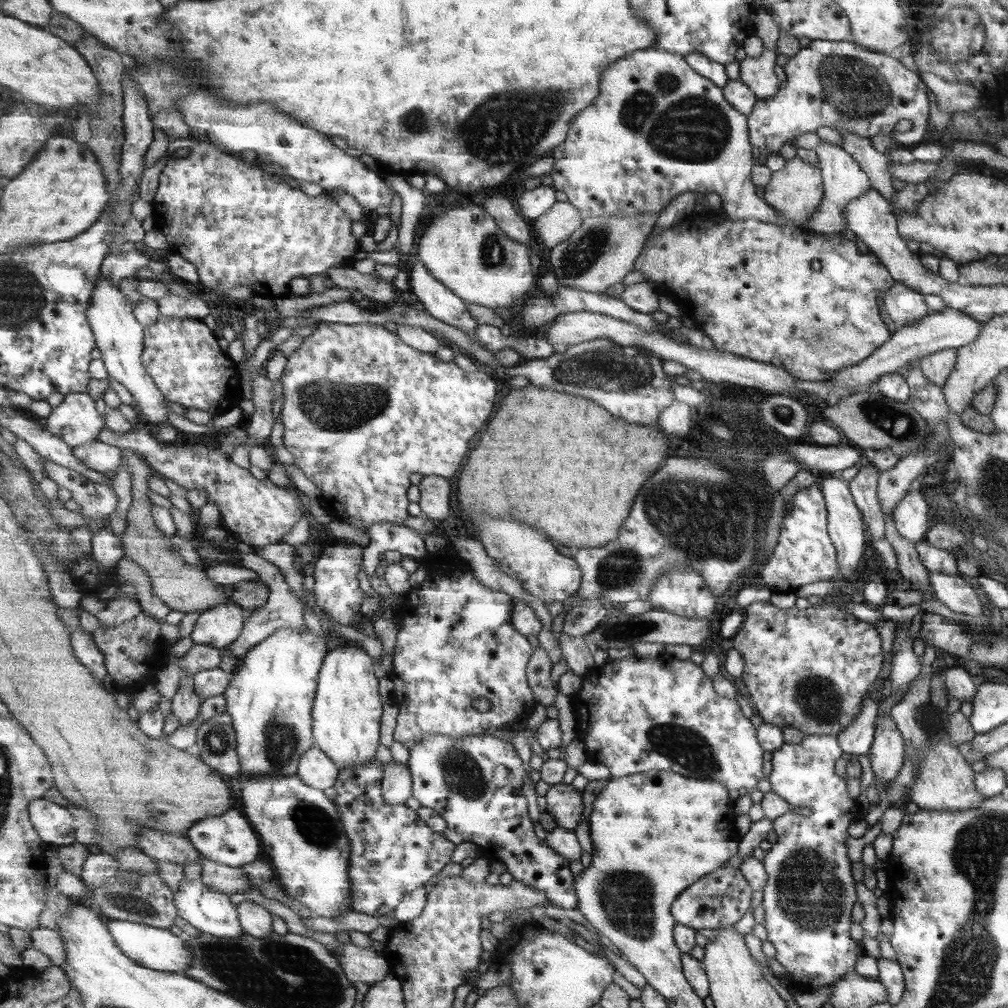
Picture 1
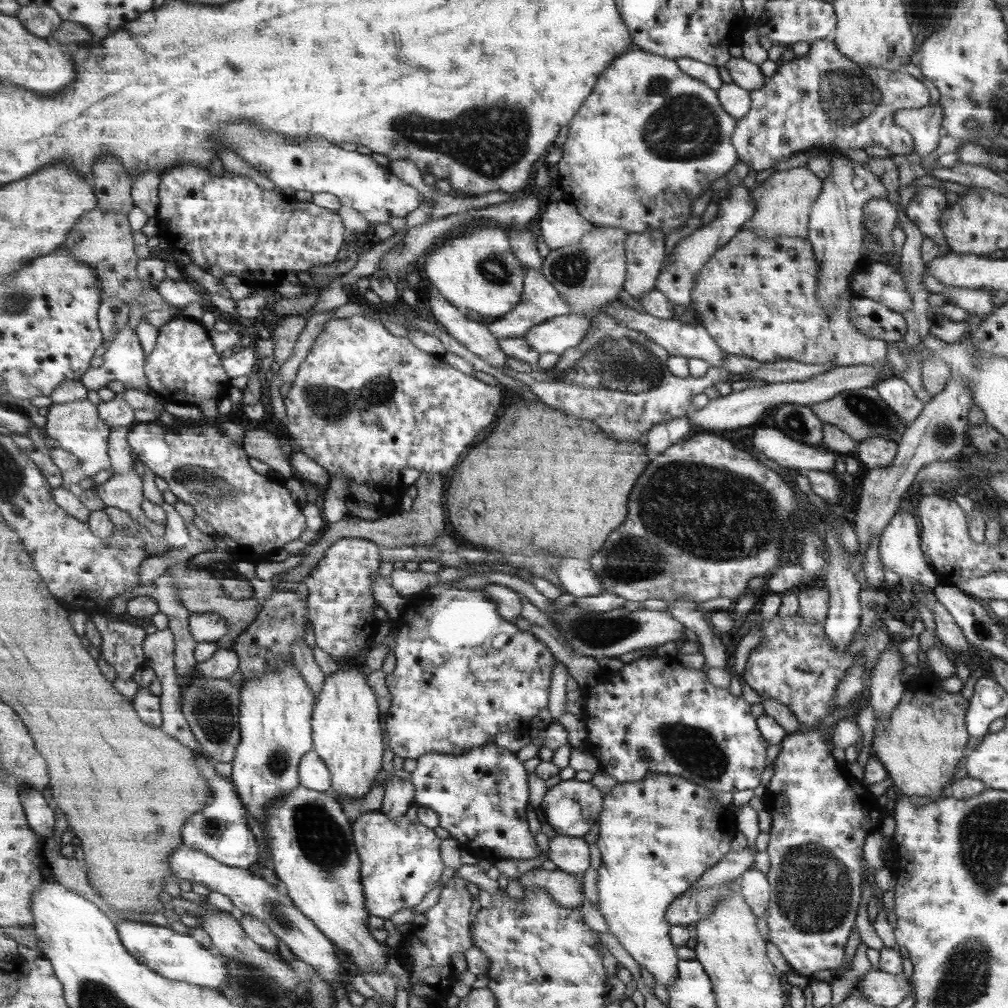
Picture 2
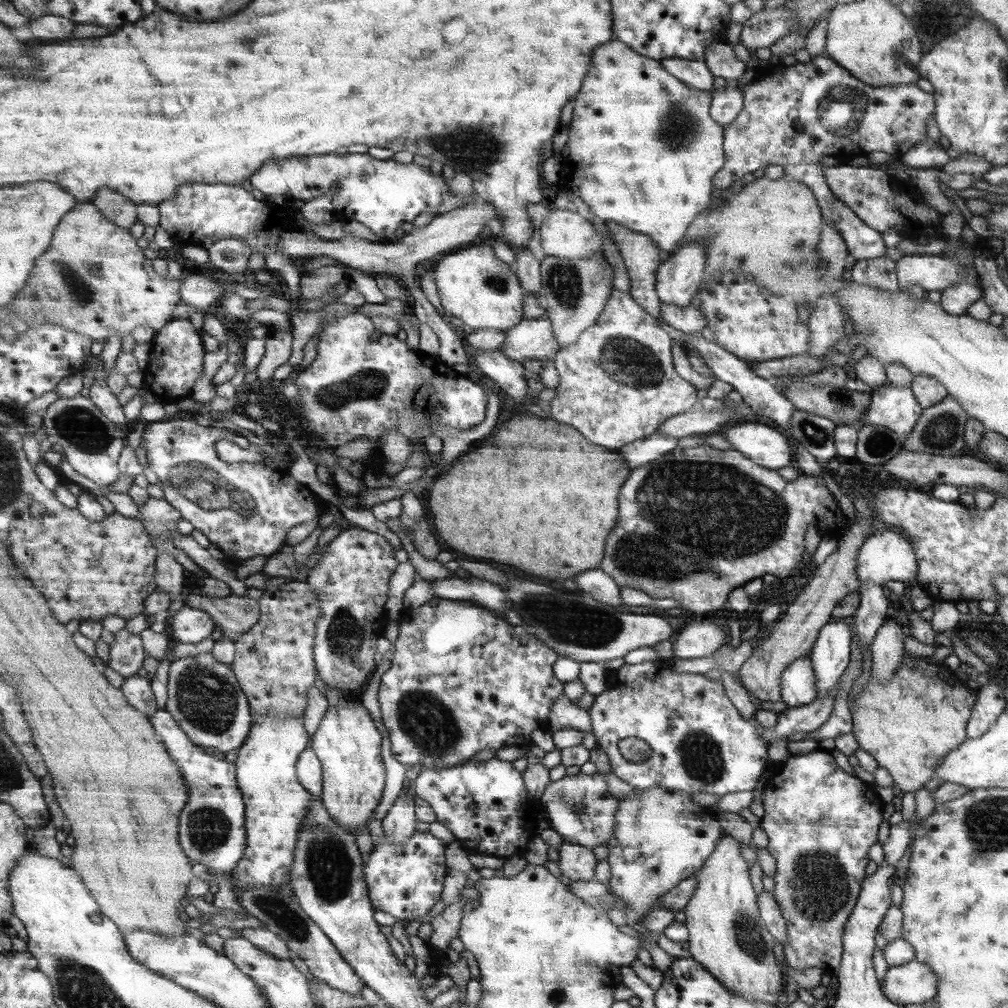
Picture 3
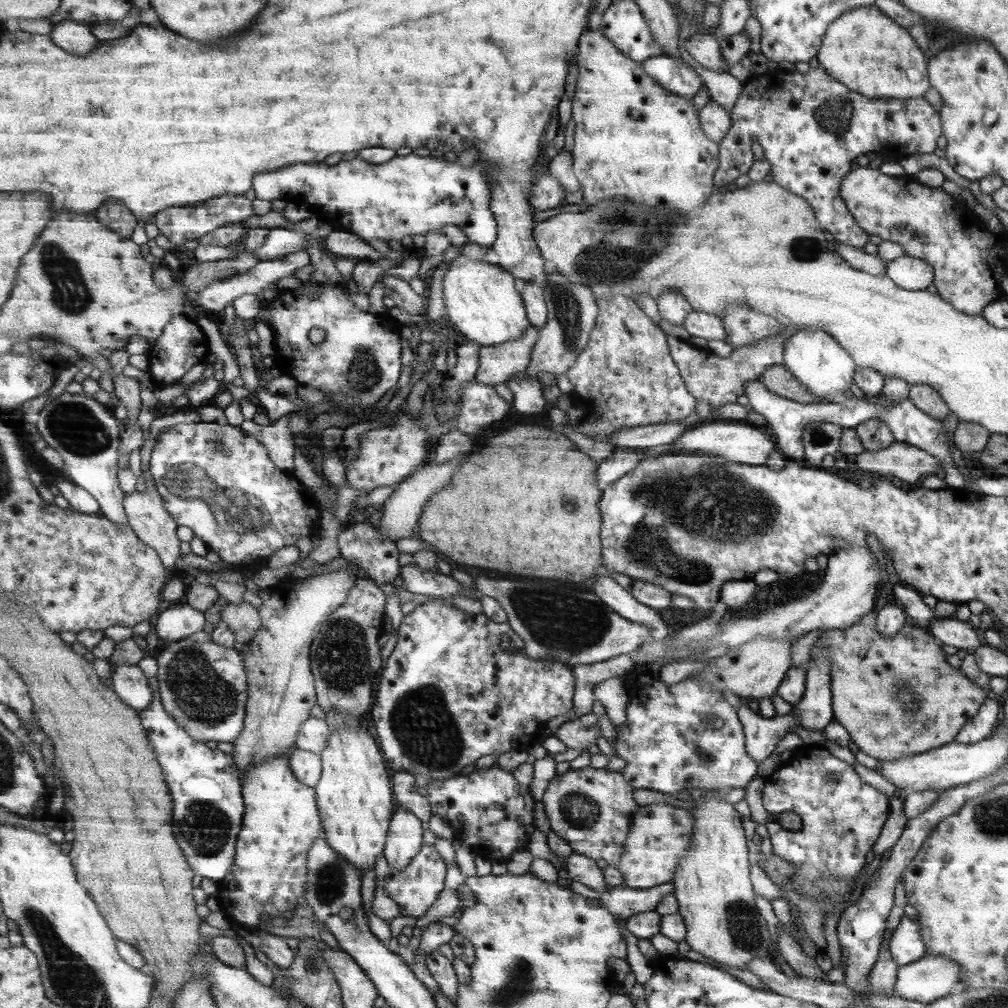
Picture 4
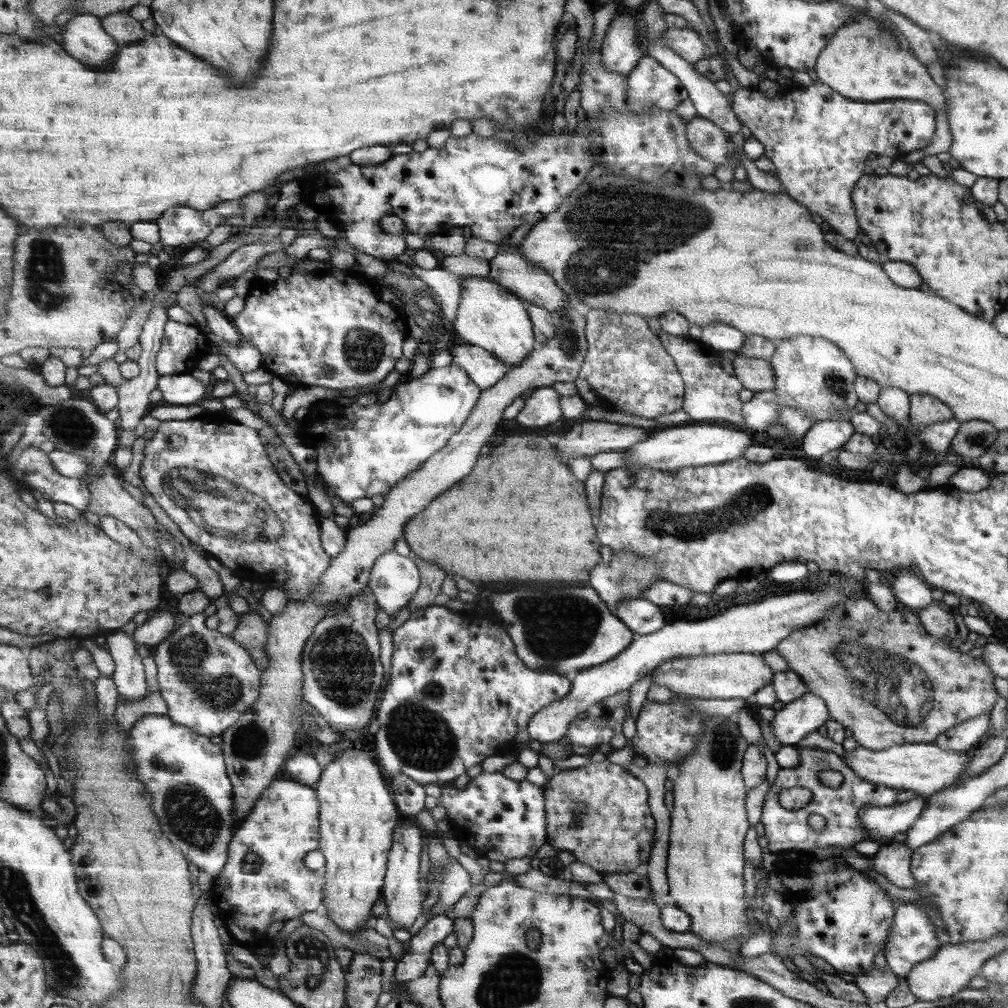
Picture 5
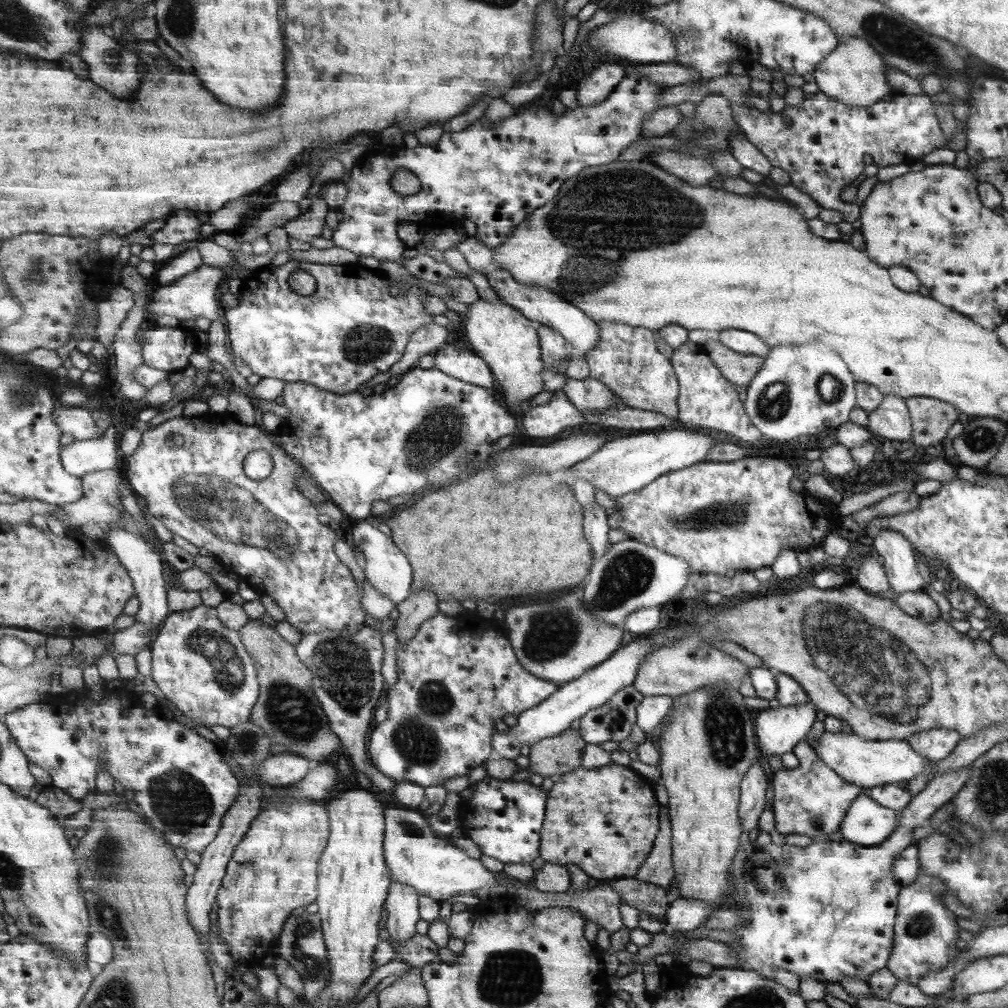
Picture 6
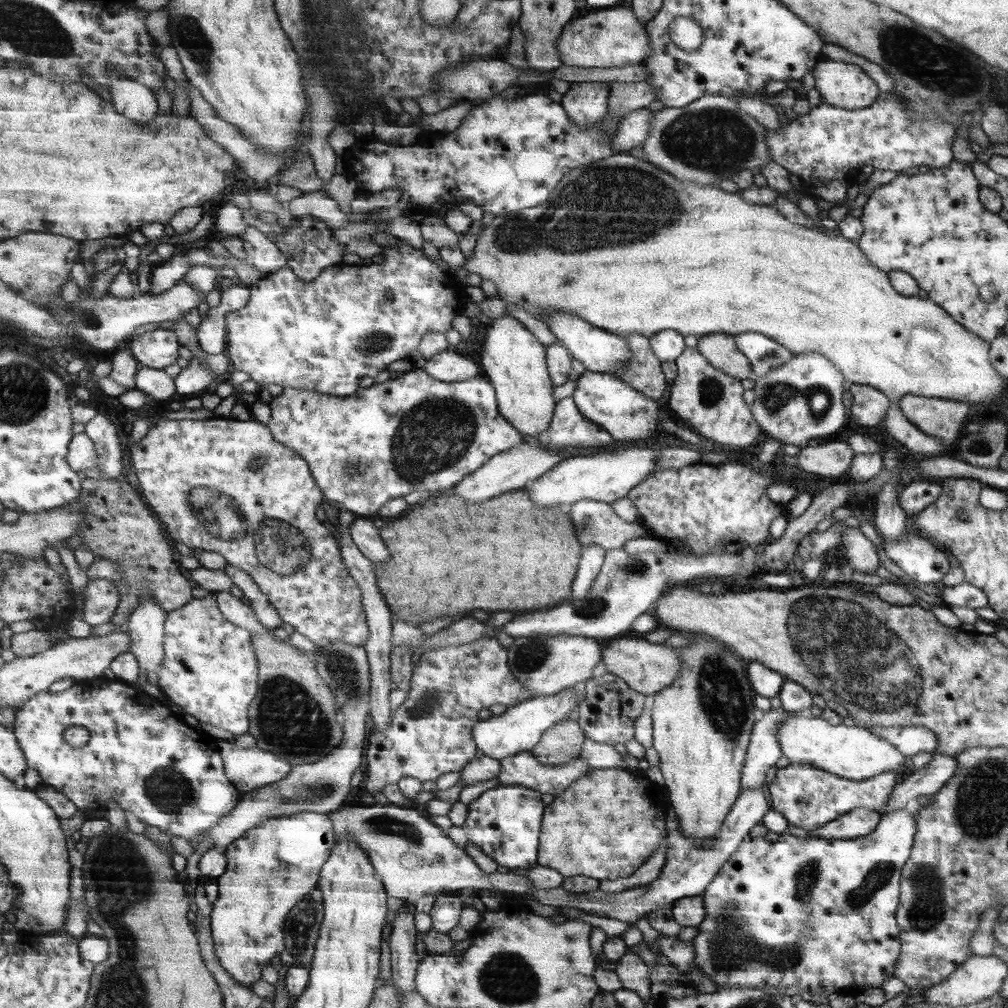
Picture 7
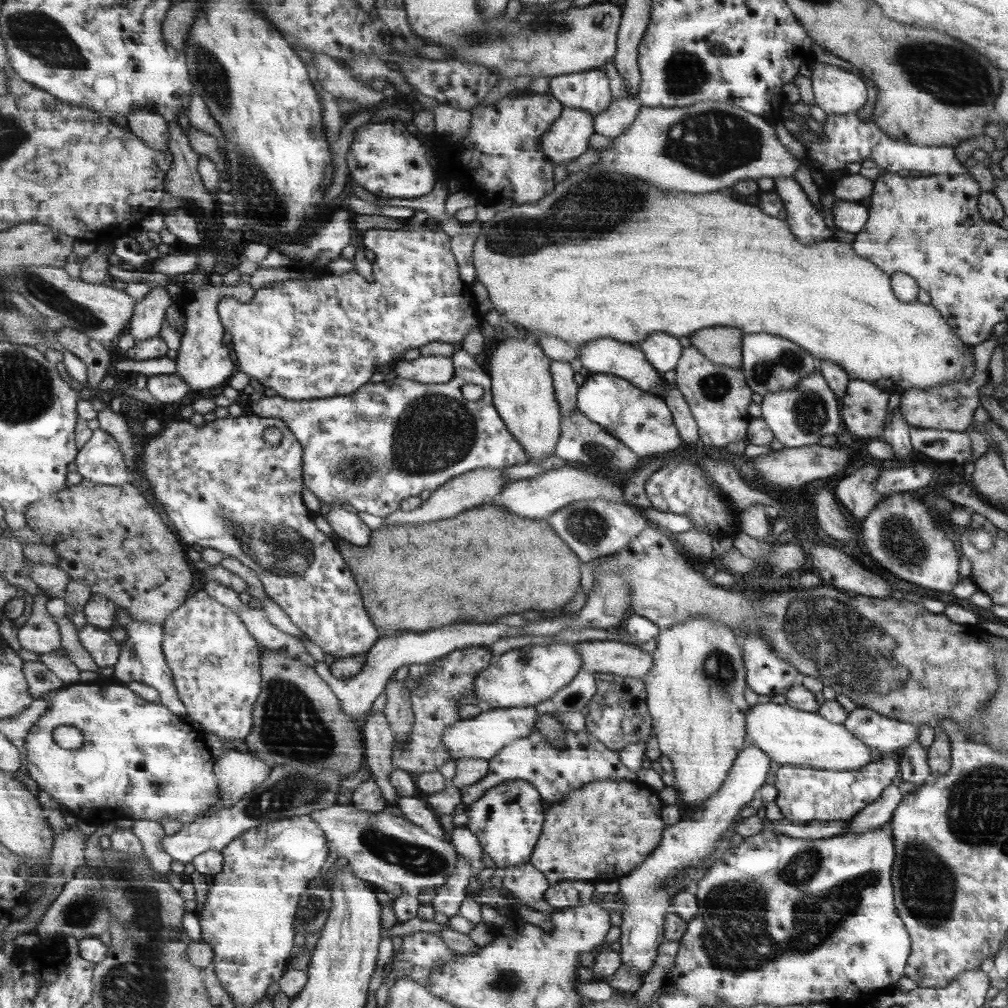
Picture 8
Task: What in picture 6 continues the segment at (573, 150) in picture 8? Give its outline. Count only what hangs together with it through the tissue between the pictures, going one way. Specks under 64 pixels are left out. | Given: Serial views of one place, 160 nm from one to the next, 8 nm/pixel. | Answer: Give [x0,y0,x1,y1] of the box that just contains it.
[576,59,627,106]

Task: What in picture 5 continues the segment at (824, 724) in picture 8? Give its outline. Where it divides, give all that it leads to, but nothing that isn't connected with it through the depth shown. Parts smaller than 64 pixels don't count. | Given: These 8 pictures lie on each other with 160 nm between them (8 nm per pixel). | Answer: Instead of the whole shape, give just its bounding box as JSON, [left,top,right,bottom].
[843,742,971,798]

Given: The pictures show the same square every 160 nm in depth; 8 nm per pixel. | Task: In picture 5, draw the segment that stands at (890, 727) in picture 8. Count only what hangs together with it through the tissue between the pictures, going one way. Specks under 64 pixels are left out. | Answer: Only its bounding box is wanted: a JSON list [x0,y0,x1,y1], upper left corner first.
[932,714,989,752]

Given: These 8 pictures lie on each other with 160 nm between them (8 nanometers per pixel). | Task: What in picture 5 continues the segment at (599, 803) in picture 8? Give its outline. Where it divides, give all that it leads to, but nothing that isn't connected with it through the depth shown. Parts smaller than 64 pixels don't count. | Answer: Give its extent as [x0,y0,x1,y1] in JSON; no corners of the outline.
[545,760,656,873]

